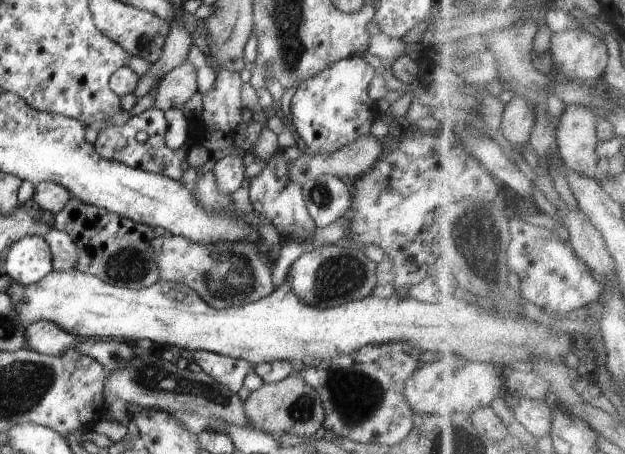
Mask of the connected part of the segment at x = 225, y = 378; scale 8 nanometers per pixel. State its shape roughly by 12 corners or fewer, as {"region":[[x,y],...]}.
{"region":[[191,351],[204,374],[237,393],[253,365],[208,351]]}

